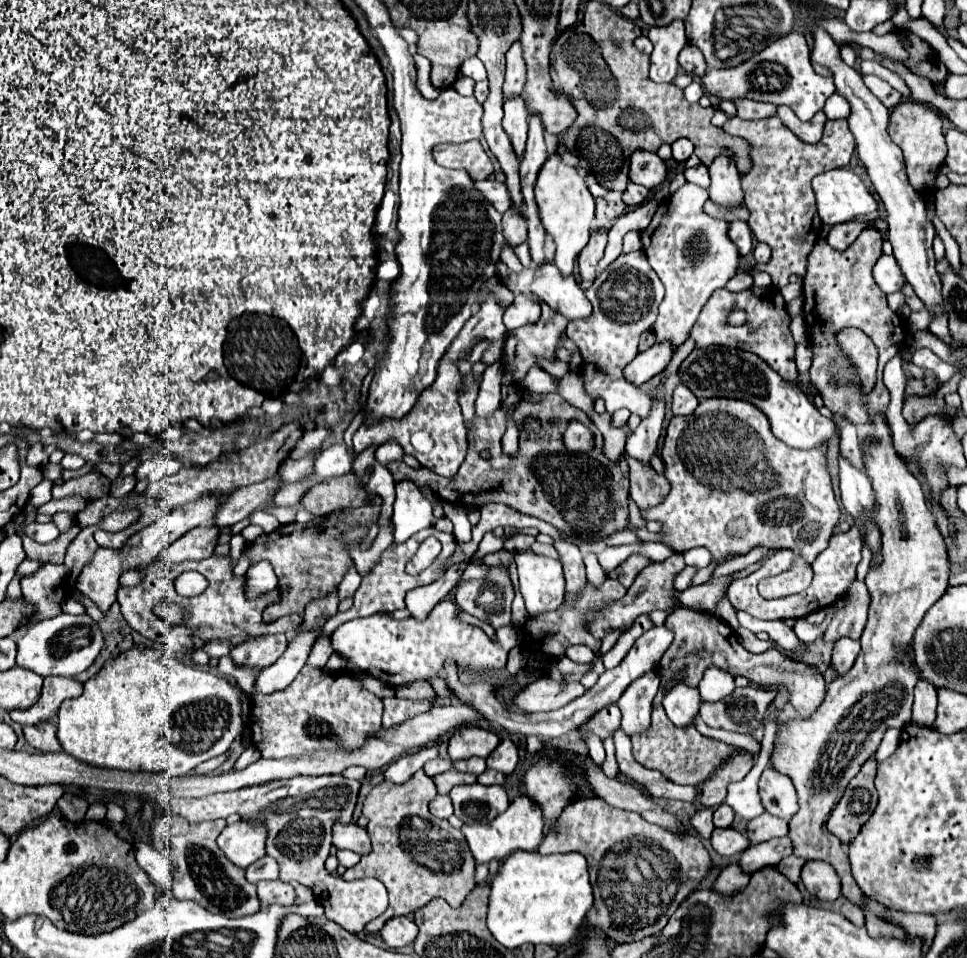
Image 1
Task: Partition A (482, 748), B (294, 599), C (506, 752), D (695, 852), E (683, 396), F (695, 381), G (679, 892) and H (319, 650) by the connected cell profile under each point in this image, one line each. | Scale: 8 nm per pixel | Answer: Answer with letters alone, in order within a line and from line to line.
A
B
C
D G
E
F
H

